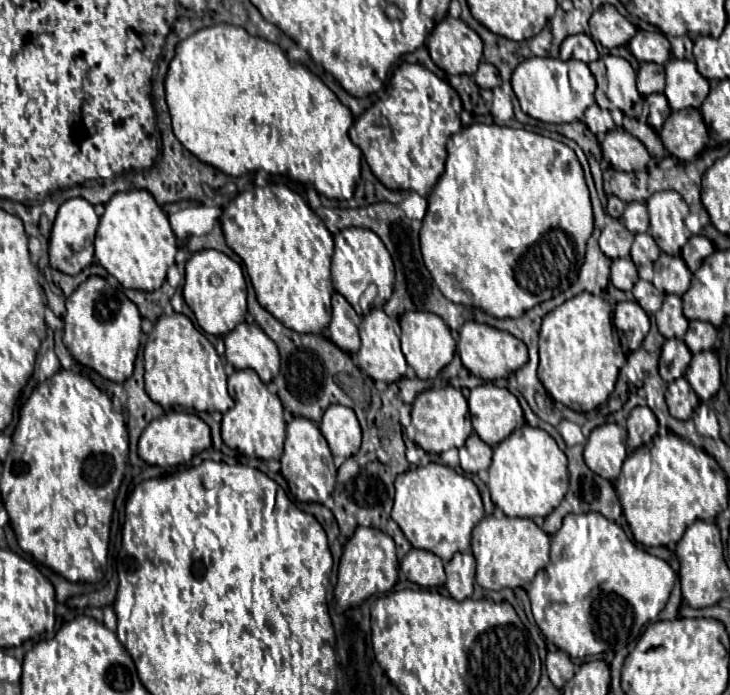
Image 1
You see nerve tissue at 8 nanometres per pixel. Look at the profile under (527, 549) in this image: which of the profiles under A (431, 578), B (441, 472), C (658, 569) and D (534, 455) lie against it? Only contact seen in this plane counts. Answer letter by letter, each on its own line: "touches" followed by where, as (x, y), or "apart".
A: apart
B: touches (472, 531)
C: touches (545, 566)
D: touches (517, 516)

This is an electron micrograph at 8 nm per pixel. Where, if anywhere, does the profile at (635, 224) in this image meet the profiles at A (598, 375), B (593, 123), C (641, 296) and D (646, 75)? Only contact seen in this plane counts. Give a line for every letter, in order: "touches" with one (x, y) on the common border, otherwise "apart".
A: apart
B: apart
C: apart
D: apart

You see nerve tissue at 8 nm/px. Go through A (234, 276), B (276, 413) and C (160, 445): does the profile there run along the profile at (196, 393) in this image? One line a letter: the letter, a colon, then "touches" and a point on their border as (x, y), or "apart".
A: touches (200, 330)
B: touches (229, 394)
C: touches (183, 409)

